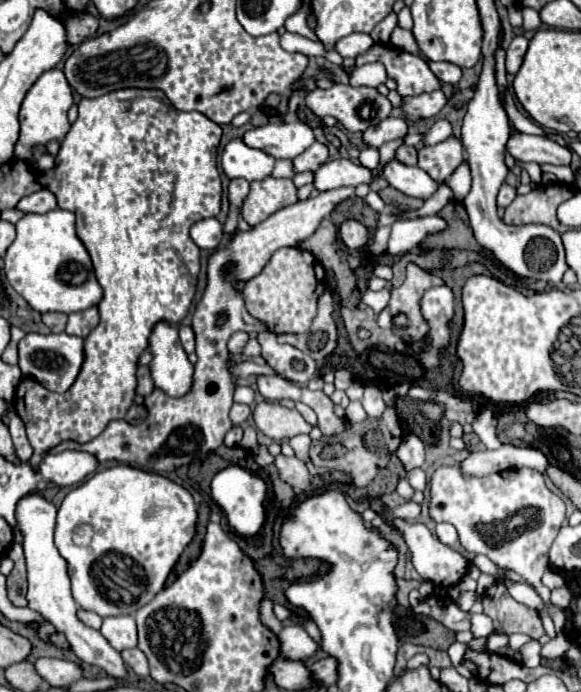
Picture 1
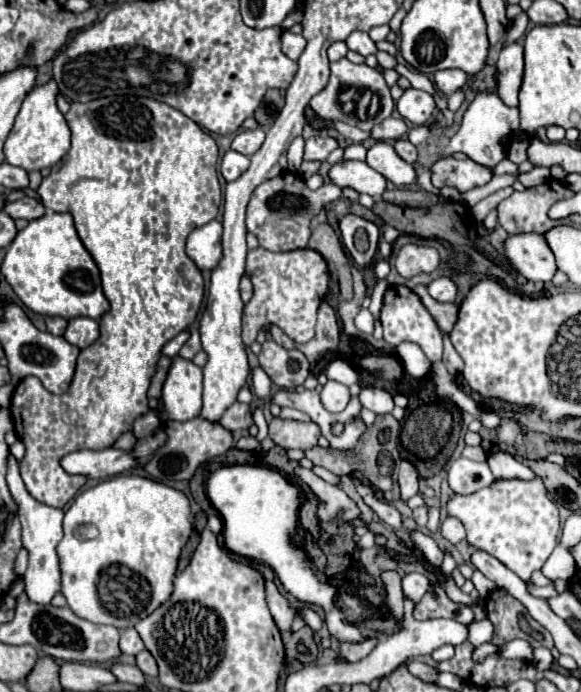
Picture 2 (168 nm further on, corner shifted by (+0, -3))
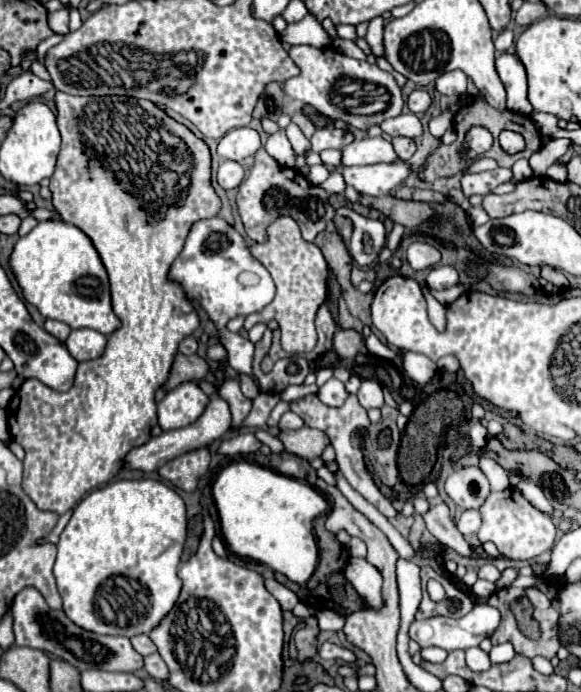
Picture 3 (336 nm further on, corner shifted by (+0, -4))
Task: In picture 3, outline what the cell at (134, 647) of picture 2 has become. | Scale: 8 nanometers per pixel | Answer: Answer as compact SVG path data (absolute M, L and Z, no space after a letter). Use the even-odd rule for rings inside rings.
M135 635L135 637L131 639L131 643L133 643L135 651L141 653L143 657L157 653L157 647L155 647L155 643L149 639L149 635Z

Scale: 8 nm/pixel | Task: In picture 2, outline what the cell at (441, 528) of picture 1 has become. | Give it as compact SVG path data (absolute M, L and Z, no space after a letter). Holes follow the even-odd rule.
M447 518L447 520L443 520L441 522L441 534L443 534L443 538L447 540L447 542L451 542L451 544L457 544L457 542L461 542L461 540L465 540L465 528L463 528L463 524L457 520L457 518Z

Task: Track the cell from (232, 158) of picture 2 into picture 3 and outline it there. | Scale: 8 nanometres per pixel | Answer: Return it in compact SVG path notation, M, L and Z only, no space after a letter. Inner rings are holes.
M223 161L223 163L219 165L219 169L217 169L217 183L219 183L225 191L239 187L239 183L243 181L243 177L245 177L245 169L243 169L243 165L237 163L237 161Z

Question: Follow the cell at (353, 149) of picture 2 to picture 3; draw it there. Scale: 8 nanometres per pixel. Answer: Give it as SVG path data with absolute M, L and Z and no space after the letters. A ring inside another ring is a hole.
M325 149L319 153L325 165L341 165L341 151L339 149Z

